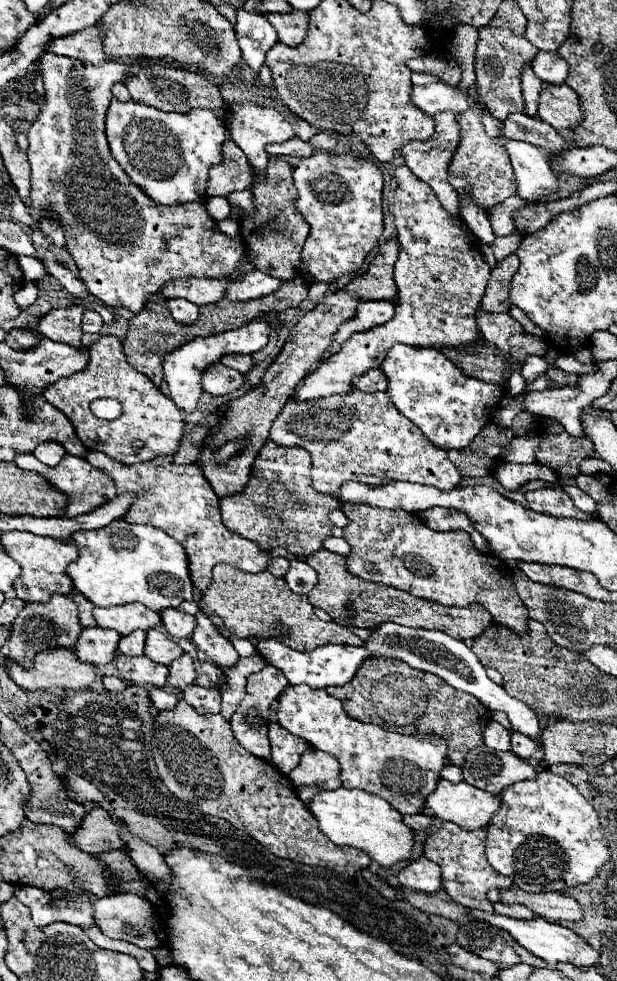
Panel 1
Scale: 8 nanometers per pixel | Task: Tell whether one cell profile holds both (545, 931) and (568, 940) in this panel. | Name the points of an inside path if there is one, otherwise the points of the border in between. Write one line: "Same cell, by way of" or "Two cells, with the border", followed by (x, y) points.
Same cell, by way of (568, 941)

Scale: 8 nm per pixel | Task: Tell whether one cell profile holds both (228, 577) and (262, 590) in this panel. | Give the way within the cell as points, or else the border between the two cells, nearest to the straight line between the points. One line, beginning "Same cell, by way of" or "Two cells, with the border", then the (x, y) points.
Same cell, by way of (233, 587), (262, 589)

